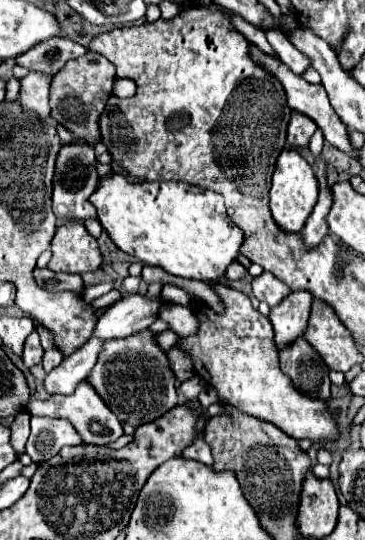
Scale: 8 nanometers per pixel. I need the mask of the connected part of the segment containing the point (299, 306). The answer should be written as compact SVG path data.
M292 292L286 296L278 306L270 310L270 322L274 326L274 340L276 348L288 348L296 338L300 338L306 330L308 316L310 316L312 294L310 292Z

